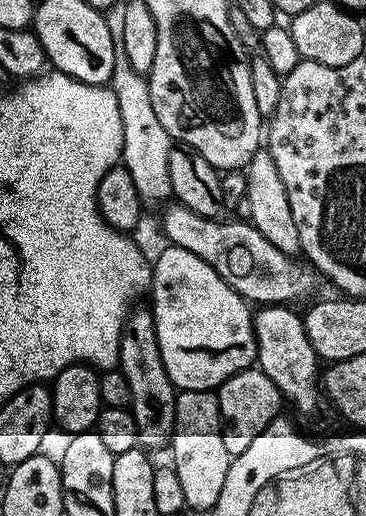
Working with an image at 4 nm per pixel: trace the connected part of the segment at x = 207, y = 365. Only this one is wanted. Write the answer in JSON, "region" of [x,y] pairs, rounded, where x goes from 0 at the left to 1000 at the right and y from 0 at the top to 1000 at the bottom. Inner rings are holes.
{"region":[[[448,475],[434,502],[421,502],[407,556],[407,599],[423,612],[429,667],[462,736],[481,758],[574,756],[609,746],[623,733],[689,715],[697,692],[697,626],[691,601],[664,578],[549,496],[527,496],[492,477]]]}

